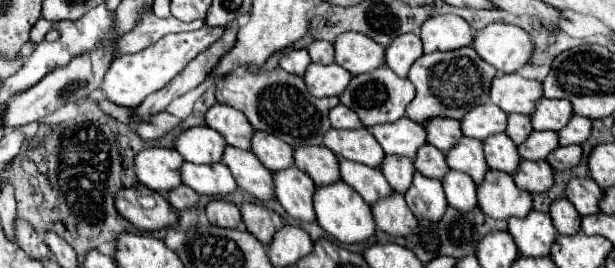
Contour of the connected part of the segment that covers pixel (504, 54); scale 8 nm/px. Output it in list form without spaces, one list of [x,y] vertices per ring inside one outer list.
[[[494,21],[484,29],[478,29],[472,39],[472,47],[486,63],[496,67],[498,73],[516,73],[534,55],[530,35],[524,29],[502,21]]]

